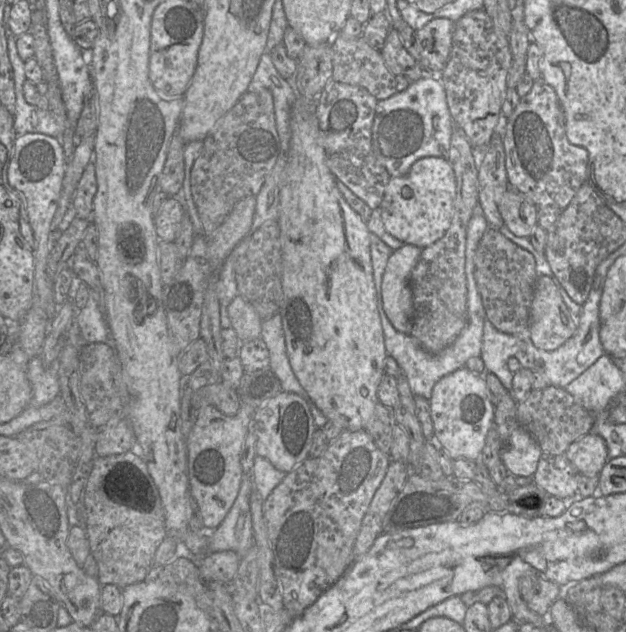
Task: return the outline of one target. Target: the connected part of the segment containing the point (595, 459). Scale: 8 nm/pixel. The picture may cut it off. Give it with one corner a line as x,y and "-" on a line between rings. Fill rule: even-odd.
595,431
570,444
565,455
582,475
598,475
609,460
606,442

